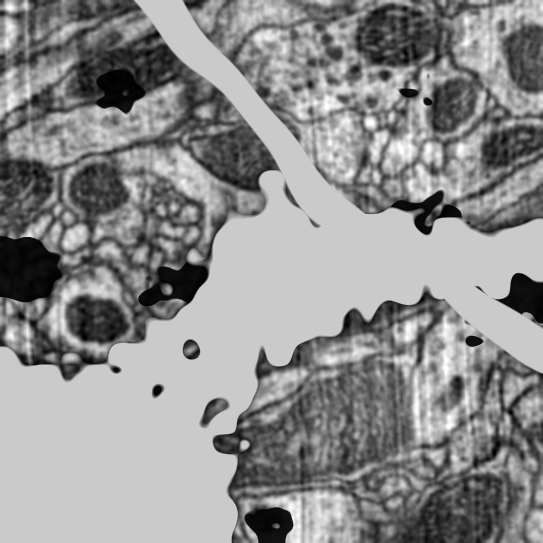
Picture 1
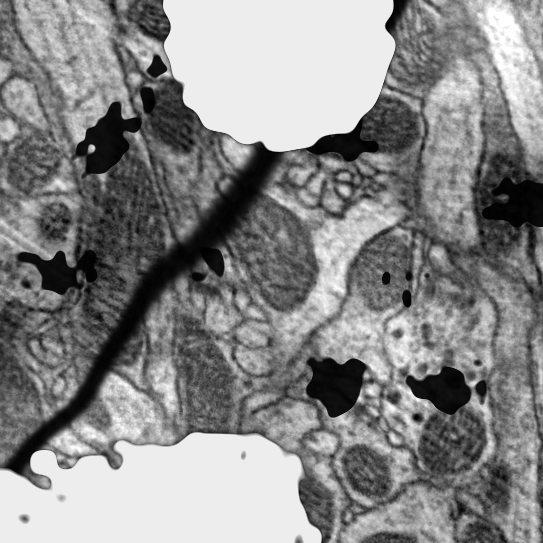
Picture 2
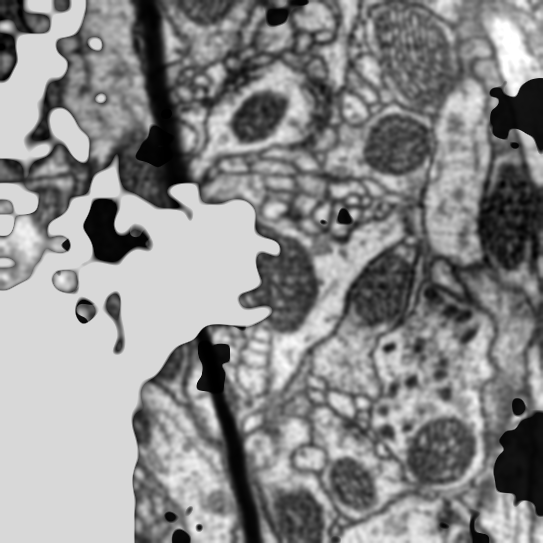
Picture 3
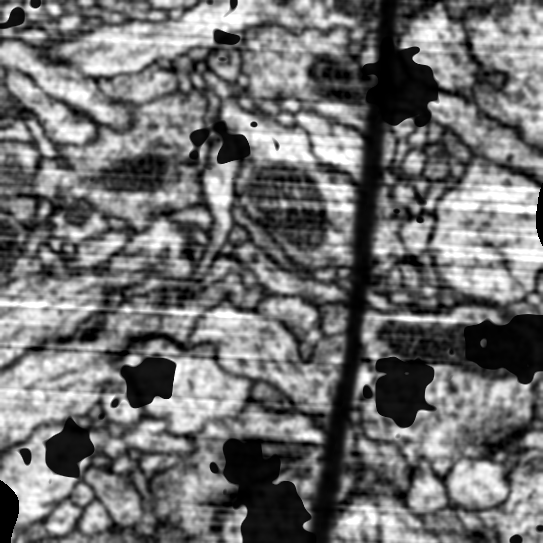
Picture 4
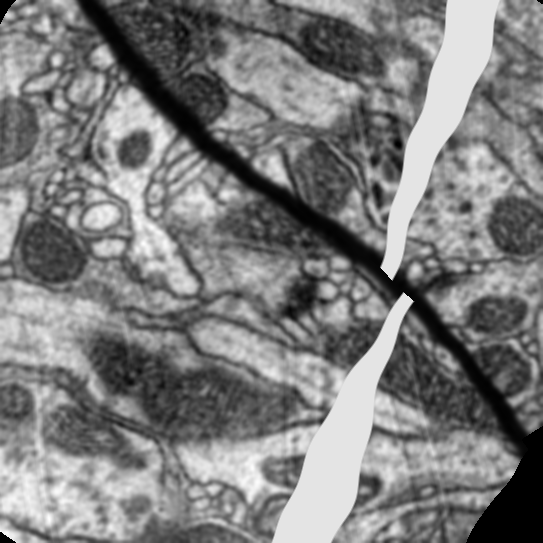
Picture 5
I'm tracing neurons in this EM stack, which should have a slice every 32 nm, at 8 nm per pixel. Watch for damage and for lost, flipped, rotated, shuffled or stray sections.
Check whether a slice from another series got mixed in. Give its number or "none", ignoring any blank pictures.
4

